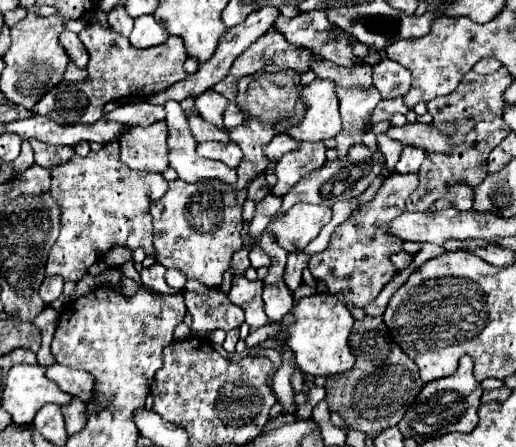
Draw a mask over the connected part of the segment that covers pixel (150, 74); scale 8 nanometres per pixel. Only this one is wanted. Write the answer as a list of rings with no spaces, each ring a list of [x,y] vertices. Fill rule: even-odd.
[[[87,23],[79,33],[81,43],[89,51],[87,79],[85,81],[61,81],[55,85],[43,99],[33,107],[33,113],[45,115],[59,125],[67,123],[95,123],[103,117],[103,105],[107,101],[117,101],[121,97],[147,97],[157,91],[163,91],[171,85],[185,79],[183,63],[187,59],[184,43],[179,37],[171,35],[163,45],[151,49],[135,49],[129,45],[127,37],[119,35],[111,27],[99,23]]]

